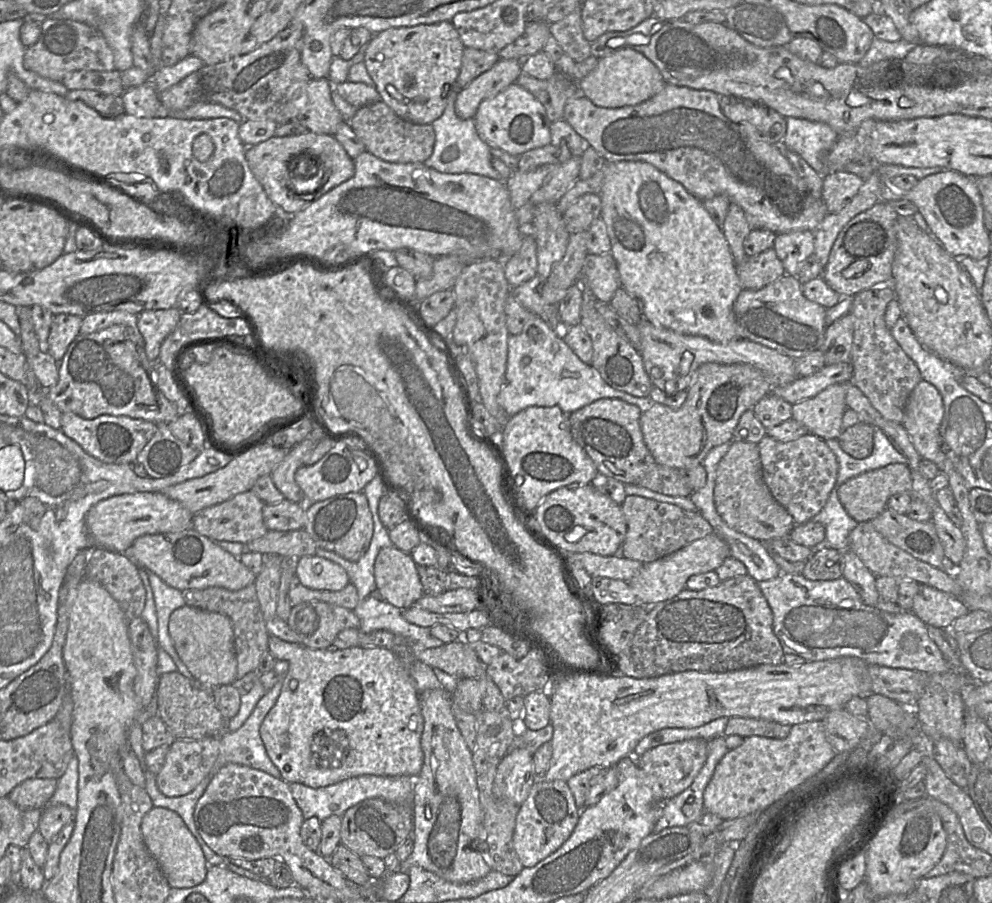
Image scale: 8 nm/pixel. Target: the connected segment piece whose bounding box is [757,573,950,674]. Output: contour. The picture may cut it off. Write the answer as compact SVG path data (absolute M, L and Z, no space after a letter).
M781 573L779 576L765 581L757 582L758 586L766 598L773 614L773 631L779 639L785 654L796 654L803 657L806 661L824 661L839 657L856 657L863 660L868 665L876 665L889 668L902 668L907 670L922 671L928 674L943 673L950 671L950 668L943 658L939 648L928 634L927 626L920 618L910 611L902 611L897 614L890 614L866 605L852 585L844 578L840 577L834 580L813 581L805 578L802 574Z

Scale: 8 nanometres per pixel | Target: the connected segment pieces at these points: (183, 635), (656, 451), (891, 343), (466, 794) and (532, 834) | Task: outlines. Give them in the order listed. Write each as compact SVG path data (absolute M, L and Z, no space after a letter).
M184 605L170 615L168 631L179 658L194 679L211 687L230 685L235 681L237 659L233 627L228 617Z
M702 364L694 372L687 398L681 407L674 410L660 403L654 403L643 412L640 427L643 440L657 465L688 470L701 464L711 449L733 438L733 432L741 415L765 395L771 393L771 384L763 372L748 364Z
M891 285L873 286L853 296L850 314L853 317L853 343L851 349L851 364L853 375L851 384L855 385L869 399L872 406L886 419L902 424L904 410L908 398L915 386L922 380L917 365L902 350L891 334L891 328L885 323L885 312L891 300L894 299Z
M443 687L420 692L419 701L424 719L421 735L421 748L424 754L422 768L415 777L413 796L413 829L411 838L413 849L409 857L401 863L400 871L419 866L434 872L441 878L453 883L469 883L485 877L491 867L477 849L479 841L484 840L483 812L479 800L472 751L468 748L452 712L451 693Z
M537 778L527 799L519 806L513 834L513 847L524 868L535 866L538 862L555 852L570 837L575 829L582 809L576 806L573 794L566 781L545 781Z

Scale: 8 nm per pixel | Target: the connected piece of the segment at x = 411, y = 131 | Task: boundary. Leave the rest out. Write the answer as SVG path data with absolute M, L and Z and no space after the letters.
M382 101L361 106L354 116L346 121L365 150L392 163L424 163L432 154L435 132L431 124L415 124L404 120Z

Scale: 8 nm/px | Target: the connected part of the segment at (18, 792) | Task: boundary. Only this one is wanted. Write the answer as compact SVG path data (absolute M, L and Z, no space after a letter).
M54 778L27 779L17 785L7 797L21 809L44 809L56 791Z

